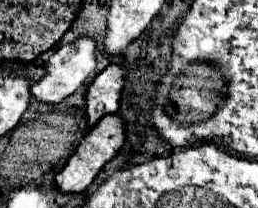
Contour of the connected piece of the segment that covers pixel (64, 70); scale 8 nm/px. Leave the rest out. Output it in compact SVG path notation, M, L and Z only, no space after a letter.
M79 37L75 39L71 45L61 45L55 55L51 55L43 77L33 83L33 97L39 103L47 103L47 105L59 105L63 99L67 99L69 95L73 95L77 91L77 87L81 87L85 81L89 81L93 77L97 59L95 59L95 39L93 37Z

